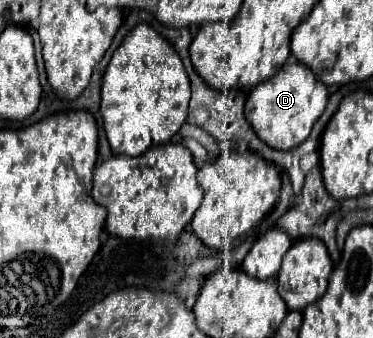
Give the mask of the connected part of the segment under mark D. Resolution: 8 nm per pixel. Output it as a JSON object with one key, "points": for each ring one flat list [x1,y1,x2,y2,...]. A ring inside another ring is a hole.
{"points":[[292,61,286,63,286,67,282,67,282,71,278,71,278,75,270,77,268,81,260,83,258,87,254,87,246,99,246,119,252,125,254,133,258,135,258,139,262,139,268,147,274,147,278,151,290,151,294,147,298,147,312,131,314,123,318,121,318,117,324,113,328,101,328,89,326,85,322,85,320,81,316,81,316,75,302,63]]}

